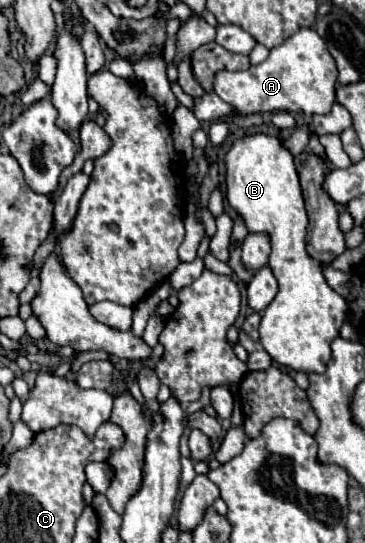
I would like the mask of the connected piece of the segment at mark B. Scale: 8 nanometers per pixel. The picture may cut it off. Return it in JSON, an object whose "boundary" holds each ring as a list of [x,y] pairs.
{"boundary":[[[252,133],[238,137],[226,153],[224,197],[242,217],[248,233],[266,233],[272,243],[270,269],[278,281],[278,293],[262,311],[260,345],[284,367],[322,373],[330,359],[330,343],[338,337],[346,319],[346,299],[340,297],[324,277],[324,267],[306,253],[306,207],[292,153],[284,147],[280,133]]]}

